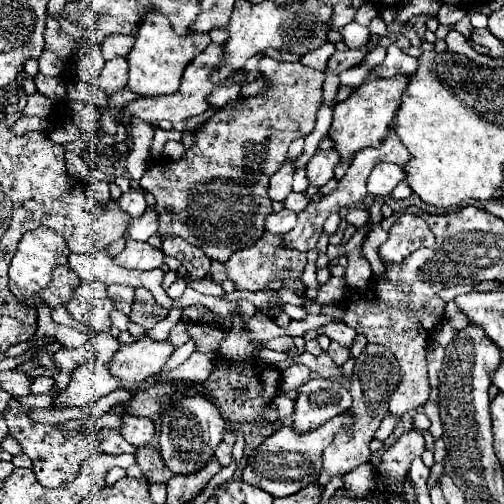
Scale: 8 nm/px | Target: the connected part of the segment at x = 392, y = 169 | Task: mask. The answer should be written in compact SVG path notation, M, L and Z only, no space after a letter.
M378 163L368 177L368 193L374 197L388 197L400 181L404 181L404 171L400 165Z

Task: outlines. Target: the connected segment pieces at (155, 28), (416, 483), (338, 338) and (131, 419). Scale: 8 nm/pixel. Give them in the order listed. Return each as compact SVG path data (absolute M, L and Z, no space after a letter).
M150 11L144 15L144 21L140 21L140 27L136 31L136 41L126 55L128 59L128 89L132 93L138 93L142 97L156 97L156 95L168 95L172 91L178 91L180 79L184 69L192 63L192 59L202 53L210 45L208 35L172 35L172 27L164 15Z
M414 459L412 465L410 465L410 483L412 483L414 493L416 493L418 497L428 495L428 487L426 487L428 475L430 475L430 469L422 463L422 459Z
M330 321L330 323L322 325L322 327L318 327L318 335L326 335L336 343L344 343L344 345L348 343L348 347L352 347L354 337L356 337L356 333L348 325L344 325L340 321Z
M122 415L122 437L132 443L134 447L150 443L154 435L154 423L148 417L136 417L136 415Z

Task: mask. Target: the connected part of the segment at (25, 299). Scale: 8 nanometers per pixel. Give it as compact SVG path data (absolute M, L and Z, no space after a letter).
M38 227L32 231L26 231L18 243L18 249L10 261L10 291L28 307L38 307L40 303L44 303L38 297L38 291L50 285L52 279L52 269L58 265L66 265L66 257L68 257L68 247L66 241L52 229L48 227Z

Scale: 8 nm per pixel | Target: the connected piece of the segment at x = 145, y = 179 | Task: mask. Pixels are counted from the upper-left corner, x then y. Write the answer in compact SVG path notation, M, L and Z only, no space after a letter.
M262 57L260 63L258 63L258 71L260 71L260 77L264 77L268 81L268 89L262 89L258 95L254 97L240 97L236 101L228 101L228 105L218 111L216 115L212 115L206 123L202 123L198 127L198 131L194 131L194 147L192 149L186 149L186 155L178 161L170 161L170 159L156 159L148 165L146 173L142 175L142 189L152 193L156 197L156 213L158 213L158 235L160 239L166 239L168 235L176 235L176 237L182 237L186 239L190 245L196 245L198 249L202 249L208 259L212 261L220 261L220 263L226 263L228 257L240 249L246 249L250 245L254 245L256 239L260 239L264 235L264 219L272 213L272 201L268 197L268 181L270 177L282 167L282 163L286 161L286 155L288 155L288 145L296 139L296 137L302 137L302 135L308 135L312 133L314 129L314 123L316 123L316 111L320 109L320 103L322 103L322 83L324 83L324 71L318 71L318 69L312 69L312 67L306 67L302 63L284 63L284 61L276 61L272 57Z

